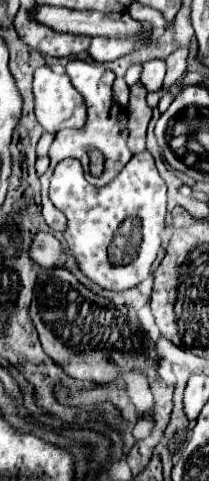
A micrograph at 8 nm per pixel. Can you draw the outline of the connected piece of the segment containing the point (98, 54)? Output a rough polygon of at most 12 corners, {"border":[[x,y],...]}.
{"border":[[93,38],[87,52],[95,62],[117,60],[137,40]]}

